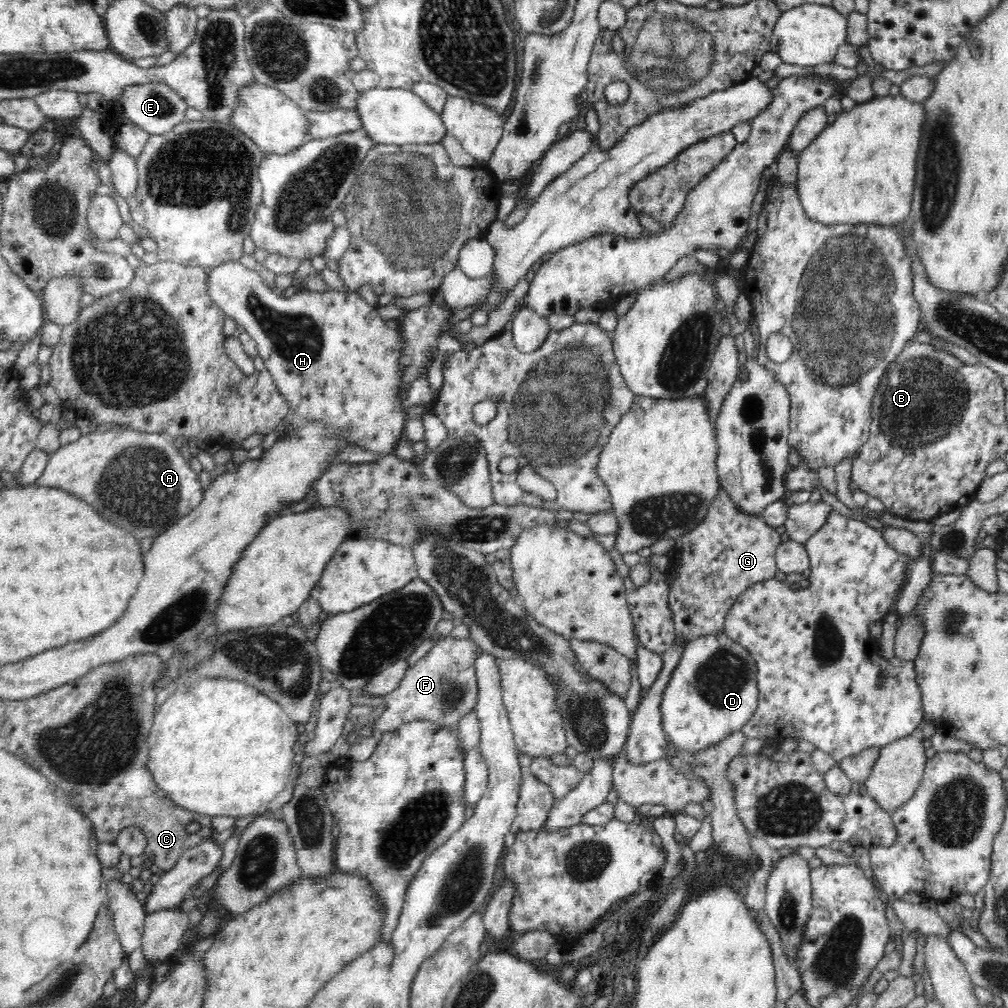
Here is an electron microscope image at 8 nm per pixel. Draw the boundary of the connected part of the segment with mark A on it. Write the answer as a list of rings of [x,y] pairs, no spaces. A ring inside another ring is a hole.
[[[113,428],[105,432],[93,432],[78,440],[62,445],[53,452],[35,484],[51,489],[62,489],[76,495],[90,506],[98,506],[98,514],[116,526],[122,526],[140,542],[144,538],[156,538],[170,529],[178,520],[187,516],[203,500],[198,474],[180,455],[174,438],[166,432],[140,432],[128,428]]]

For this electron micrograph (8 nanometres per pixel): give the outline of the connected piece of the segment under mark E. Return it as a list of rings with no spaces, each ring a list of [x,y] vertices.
[[[166,84],[126,86],[119,102],[122,116],[150,135],[164,134],[186,120],[186,102]]]

